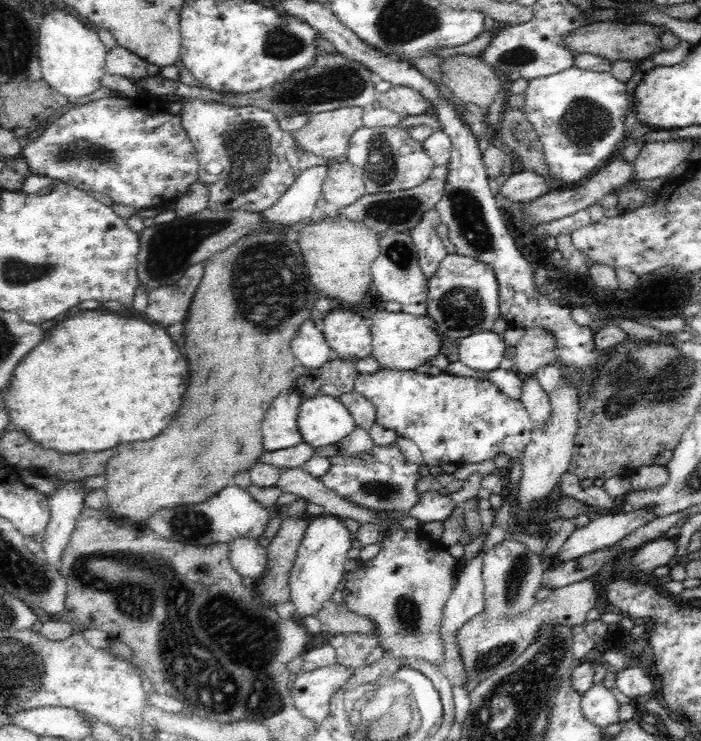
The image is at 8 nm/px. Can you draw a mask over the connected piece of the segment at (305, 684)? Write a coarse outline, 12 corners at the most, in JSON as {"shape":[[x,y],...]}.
{"shape":[[333,664],[300,671],[292,683],[296,708],[318,725],[330,698],[355,668]]}

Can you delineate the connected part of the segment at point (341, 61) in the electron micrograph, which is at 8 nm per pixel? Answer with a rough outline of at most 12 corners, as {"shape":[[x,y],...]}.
{"shape":[[338,51],[254,92],[224,95],[161,76],[149,94],[288,117],[367,109],[375,74]]}

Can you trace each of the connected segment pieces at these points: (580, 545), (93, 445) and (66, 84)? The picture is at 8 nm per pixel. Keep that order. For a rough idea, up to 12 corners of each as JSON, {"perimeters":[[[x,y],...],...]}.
{"perimeters":[[[599,513],[576,528],[551,562],[618,544],[656,516]],[[86,310],[16,365],[7,430],[64,454],[150,440],[188,360]],[[61,8],[40,20],[42,79],[68,100],[102,85],[106,46]]]}

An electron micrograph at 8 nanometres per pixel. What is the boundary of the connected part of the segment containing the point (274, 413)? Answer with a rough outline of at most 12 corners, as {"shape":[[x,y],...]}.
{"shape":[[276,396],[262,422],[266,451],[302,443],[304,396]]}

